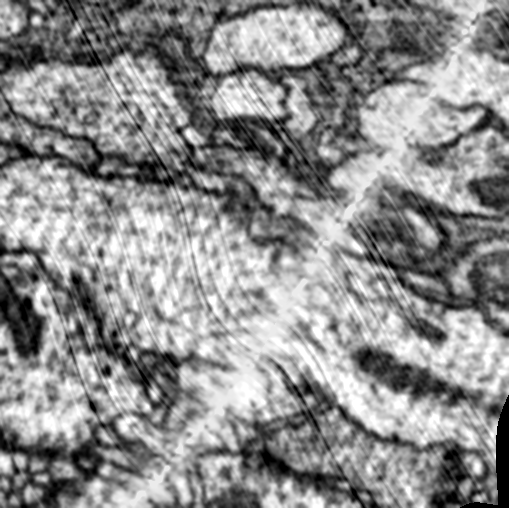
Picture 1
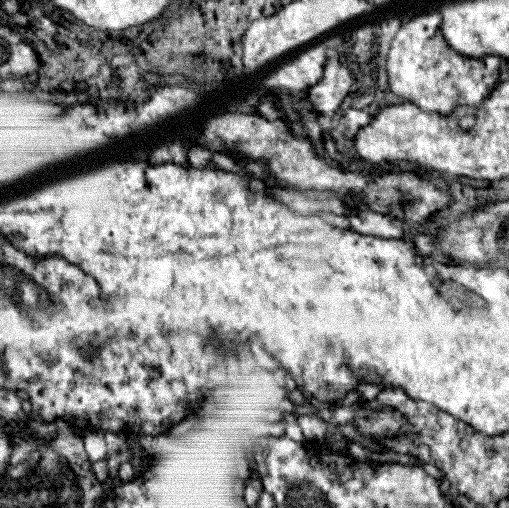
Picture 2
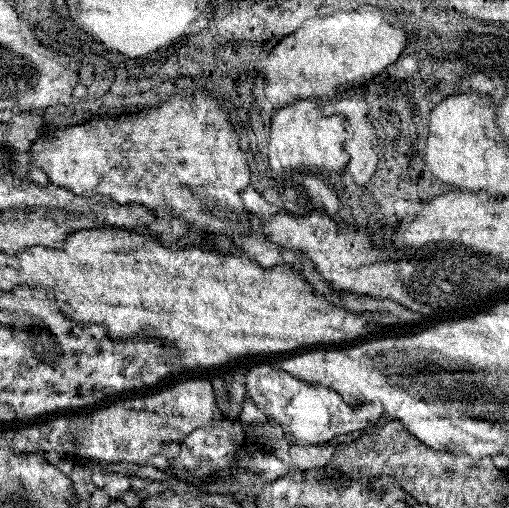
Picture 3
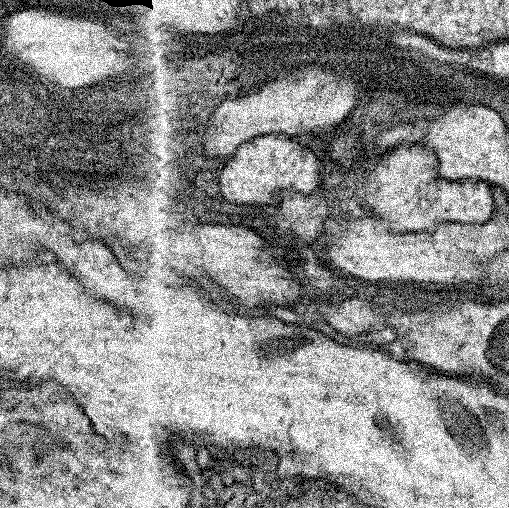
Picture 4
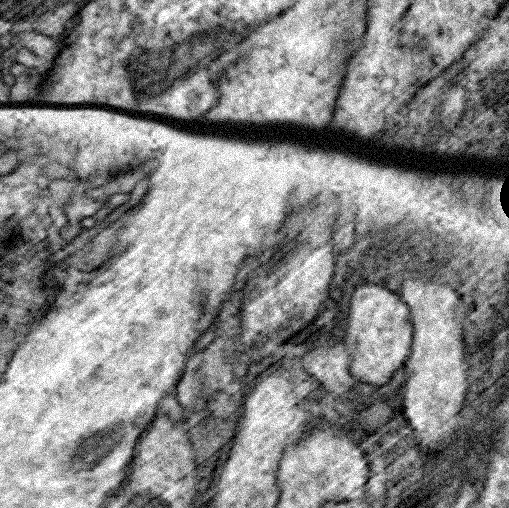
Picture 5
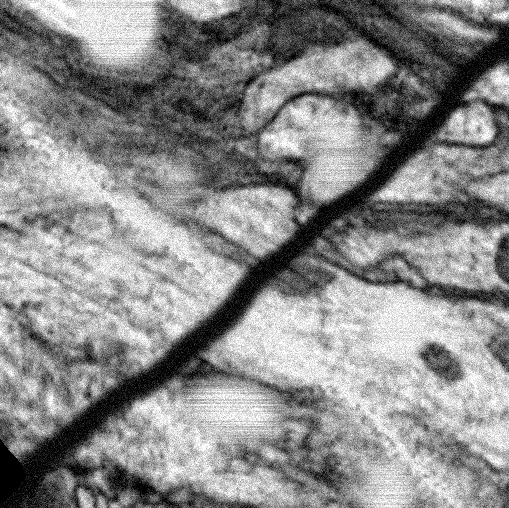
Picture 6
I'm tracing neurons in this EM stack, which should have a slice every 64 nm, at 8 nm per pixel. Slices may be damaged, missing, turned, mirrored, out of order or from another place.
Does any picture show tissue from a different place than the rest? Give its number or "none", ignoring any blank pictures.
none

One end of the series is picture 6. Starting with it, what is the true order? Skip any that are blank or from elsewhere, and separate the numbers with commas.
6, 4, 5, 2, 1, 3

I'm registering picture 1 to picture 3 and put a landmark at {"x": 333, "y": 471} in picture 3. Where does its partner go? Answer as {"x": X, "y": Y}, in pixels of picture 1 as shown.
{"x": 273, "y": 457}

